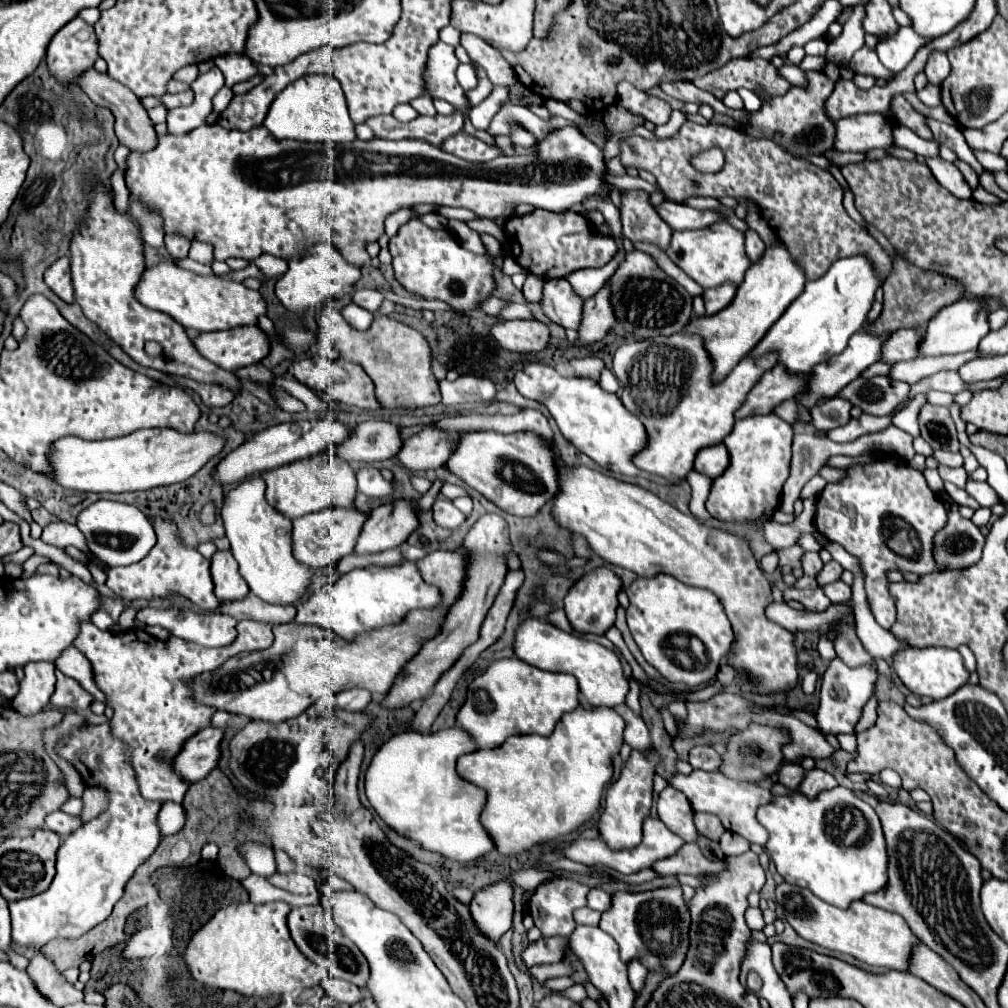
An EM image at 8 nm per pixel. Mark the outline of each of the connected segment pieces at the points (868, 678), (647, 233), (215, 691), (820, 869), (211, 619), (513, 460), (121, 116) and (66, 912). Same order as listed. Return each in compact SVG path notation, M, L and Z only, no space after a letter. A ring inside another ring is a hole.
M841 658L831 660L823 674L821 684L821 706L815 712L815 718L819 722L819 728L823 734L855 734L855 724L861 718L863 706L867 704L869 696L875 690L877 682L877 666L865 666L865 668L847 668L847 664Z
M625 190L621 192L621 222L623 234L633 244L651 242L661 250L669 247L672 229L655 212L645 190ZM625 210L625 214L623 214Z
M459 548L459 552L455 552L455 554L453 552L429 552L427 558L417 562L423 578L427 582L433 582L433 586L441 588L441 592L445 596L445 606L441 606L441 610L437 610L437 614L425 614L425 610L415 610L413 614L409 614L409 618L405 618L405 622L401 626L381 628L381 630L375 630L373 634L363 634L355 642L345 642L345 640L337 638L333 632L319 628L319 626L281 624L275 628L275 640L269 648L249 652L247 656L243 656L243 654L233 656L225 664L221 664L217 670L203 672L197 678L193 678L189 682L189 690L193 694L193 700L197 704L211 706L215 710L225 710L229 714L247 716L249 720L257 720L257 722L283 722L283 720L289 720L289 718L295 718L297 714L301 714L315 700L319 700L323 696L335 696L337 692L349 690L349 688L365 688L375 698L381 698L385 694L385 690L389 690L389 686L393 684L395 674L401 672L403 664L419 652L419 648L423 646L425 640L433 638L439 632L445 608L449 608L461 592L461 582L465 576L463 556L465 556L465 550Z
M837 786L831 790L823 790L817 798L807 798L799 790L787 796L773 796L769 804L757 810L757 820L769 832L765 848L777 864L777 872L785 878L785 882L809 888L815 896L823 898L833 906L847 908L849 902L863 898L863 894L881 890L887 882L887 852L879 818L875 810L869 804L855 798L849 788Z
M143 608L137 612L137 620L143 624L157 624L187 642L195 642L207 648L219 648L233 642L235 618L229 614L195 614L185 610L155 610Z
M465 432L457 438L455 450L443 470L481 492L487 500L513 516L535 516L557 492L557 470L551 448L535 434Z
M95 68L87 70L79 78L79 86L95 104L105 106L113 112L113 116L115 116L115 134L117 134L121 144L125 144L129 150L151 150L153 148L153 142L157 142L153 122L149 120L149 116L147 116L145 108L141 106L139 98L127 86L121 86L119 82L113 82L113 78L109 78L107 74L99 74Z
M109 724L73 732L59 746L59 754L77 768L85 784L103 786L109 792L109 808L67 836L57 850L57 874L43 894L9 902L13 942L19 946L37 948L55 938L79 938L101 924L121 898L123 886L133 876L133 870L153 854L161 838L155 824L161 804L141 798L129 766L129 752L121 740L111 736Z

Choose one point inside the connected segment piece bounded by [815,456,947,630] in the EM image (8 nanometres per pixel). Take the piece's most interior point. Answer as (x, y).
(873, 502)

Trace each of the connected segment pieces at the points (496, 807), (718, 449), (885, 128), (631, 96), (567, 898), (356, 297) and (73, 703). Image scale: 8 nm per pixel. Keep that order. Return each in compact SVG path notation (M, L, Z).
M581 706L565 714L555 726L551 736L509 736L501 746L493 750L475 750L463 754L457 760L457 774L483 788L487 792L487 802L481 812L481 824L493 838L493 844L501 856L517 856L533 846L553 842L557 838L577 832L585 822L589 822L601 806L603 788L613 778L611 758L619 754L623 744L623 718L613 708L593 708L583 710Z
M715 444L709 448L703 448L697 458L695 458L695 472L707 476L707 478L717 478L729 464L729 454L723 444Z
M855 114L837 120L835 150L865 152L871 148L893 146L893 124L881 114Z
M629 82L617 84L617 98L619 98L617 102L621 106L625 106L625 108L637 112L637 114L643 114L655 126L667 124L669 118L671 118L671 112L673 112L673 108L665 100L651 96L649 92L641 92Z
M569 878L554 879L551 884L541 884L533 894L527 912L533 916L535 926L549 936L569 936L575 930L573 910L585 906L589 888Z
M357 290L353 294L353 302L357 306L361 306L361 308L365 308L365 310L375 314L383 304L383 294L377 292L377 290Z
M55 670L57 676L57 684L55 684L55 692L51 694L49 704L57 706L57 708L71 708L71 710L87 710L93 702L93 696L73 678L61 674L59 670Z

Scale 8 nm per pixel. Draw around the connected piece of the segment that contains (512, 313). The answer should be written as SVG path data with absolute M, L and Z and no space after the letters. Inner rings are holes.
M511 304L511 306L507 306L507 308L501 312L499 318L503 318L503 320L515 320L515 318L533 320L535 316L533 316L531 310L527 308L527 304Z

